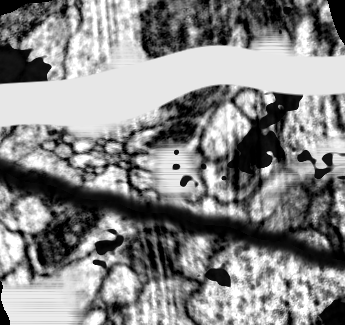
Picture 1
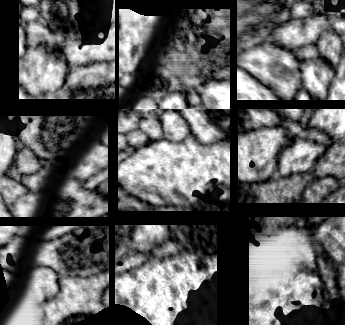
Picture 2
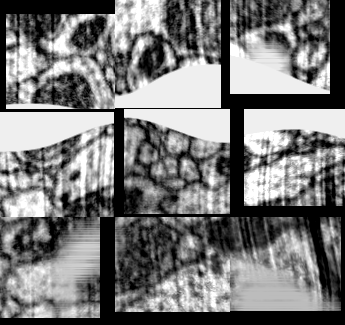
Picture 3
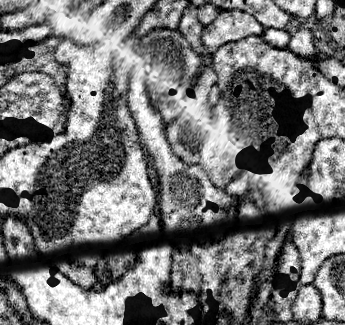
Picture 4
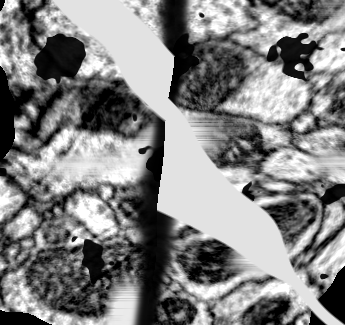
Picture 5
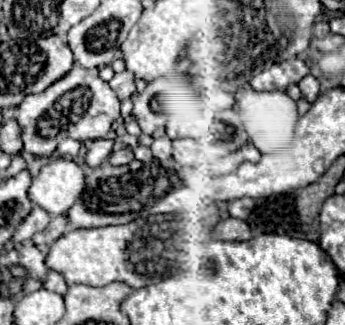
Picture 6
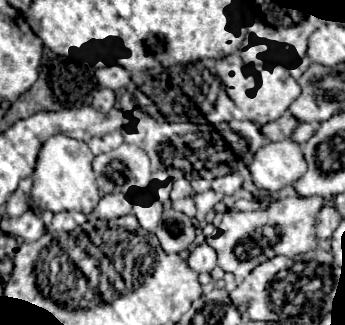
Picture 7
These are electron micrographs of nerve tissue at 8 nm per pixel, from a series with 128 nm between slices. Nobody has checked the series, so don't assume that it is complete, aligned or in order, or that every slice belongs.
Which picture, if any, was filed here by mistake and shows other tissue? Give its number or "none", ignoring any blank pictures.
4

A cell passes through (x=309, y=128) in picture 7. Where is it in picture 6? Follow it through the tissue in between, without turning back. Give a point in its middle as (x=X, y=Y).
(x=37, y=220)

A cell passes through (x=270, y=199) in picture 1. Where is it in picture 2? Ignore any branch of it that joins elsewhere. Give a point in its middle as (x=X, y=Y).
(x=299, y=157)

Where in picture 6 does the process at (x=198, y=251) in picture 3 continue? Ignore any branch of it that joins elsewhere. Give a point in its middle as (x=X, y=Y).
(x=230, y=229)

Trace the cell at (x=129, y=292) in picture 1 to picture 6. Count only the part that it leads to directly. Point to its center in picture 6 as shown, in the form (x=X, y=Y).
(x=38, y=312)

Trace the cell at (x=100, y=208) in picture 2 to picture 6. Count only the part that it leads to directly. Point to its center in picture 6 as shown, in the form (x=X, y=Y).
(x=112, y=196)

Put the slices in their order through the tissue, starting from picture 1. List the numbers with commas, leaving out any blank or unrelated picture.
1, 2, 3, 5, 6, 7

